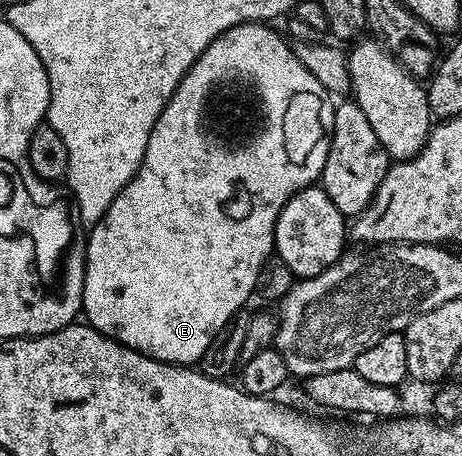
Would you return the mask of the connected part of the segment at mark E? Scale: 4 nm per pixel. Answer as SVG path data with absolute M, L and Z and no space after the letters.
M252 22L250 24L238 24L233 26L228 32L222 32L215 41L207 49L200 54L197 62L193 62L193 66L187 72L185 78L179 84L173 98L167 103L167 106L161 118L157 120L157 126L153 128L153 134L149 138L149 146L145 150L145 158L143 164L137 170L137 174L127 185L121 190L121 194L109 206L109 210L105 210L105 214L99 217L98 222L90 229L91 237L88 235L85 240L85 267L83 270L83 310L82 315L85 317L86 323L96 328L102 336L108 336L110 340L115 340L118 344L123 344L127 348L137 350L141 354L151 356L155 360L160 360L163 364L181 364L184 366L195 366L202 361L203 356L209 350L209 346L217 338L219 331L231 323L236 312L244 307L243 304L247 299L252 298L255 292L255 283L257 282L258 272L261 270L263 263L269 259L275 252L275 227L277 226L277 218L279 212L287 203L303 188L312 187L322 177L323 167L327 161L329 154L329 146L331 145L331 131L333 130L333 114L335 113L335 104L332 97L321 86L321 82L317 82L317 78L313 78L313 74L309 74L309 70L298 61L294 56L290 43L285 39L282 40L277 33L263 22Z

